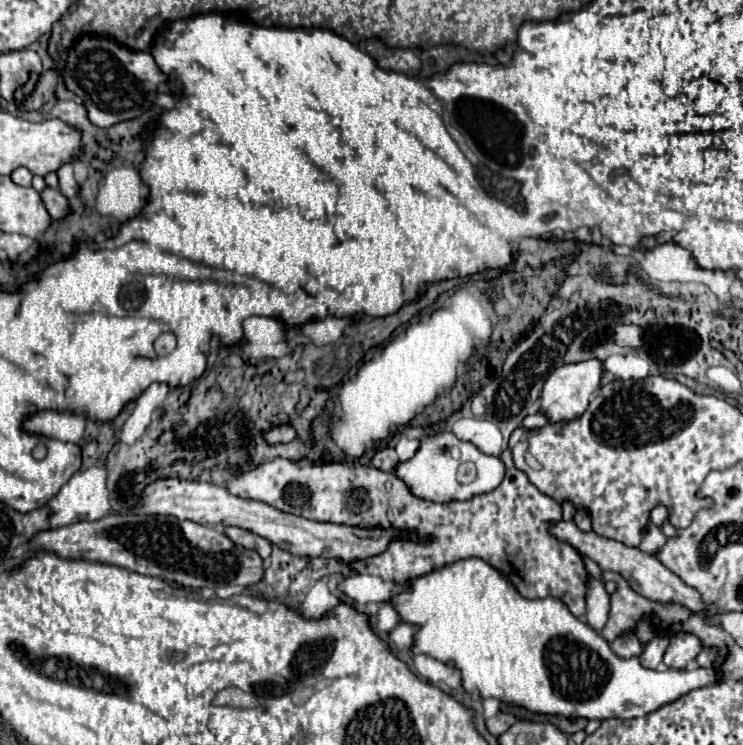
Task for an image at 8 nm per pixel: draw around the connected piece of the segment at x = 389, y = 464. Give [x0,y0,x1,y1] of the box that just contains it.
[372,447,400,471]

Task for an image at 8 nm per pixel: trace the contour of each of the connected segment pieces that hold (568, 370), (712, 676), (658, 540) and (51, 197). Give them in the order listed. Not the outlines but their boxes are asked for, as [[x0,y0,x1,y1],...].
[[540,359,602,423],[388,557,722,723],[640,523,666,555],[40,187,70,219]]

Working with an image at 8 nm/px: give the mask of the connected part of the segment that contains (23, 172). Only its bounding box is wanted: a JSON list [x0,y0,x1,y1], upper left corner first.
[12,167,32,187]

